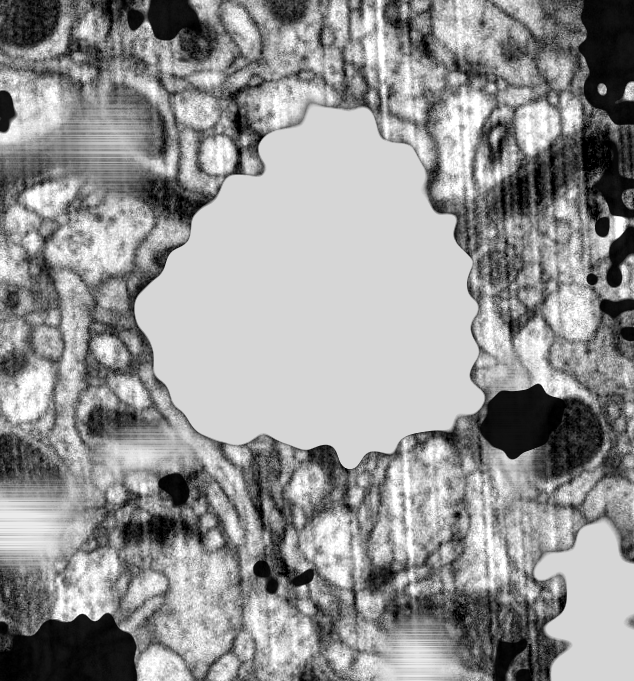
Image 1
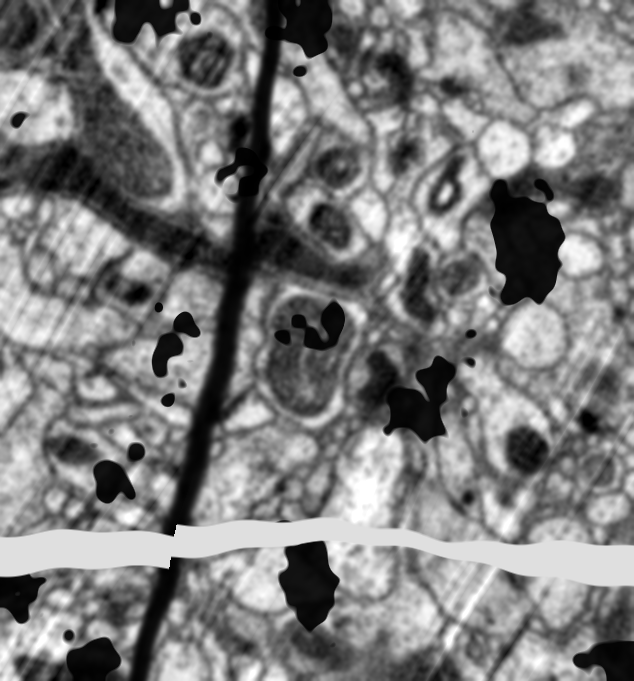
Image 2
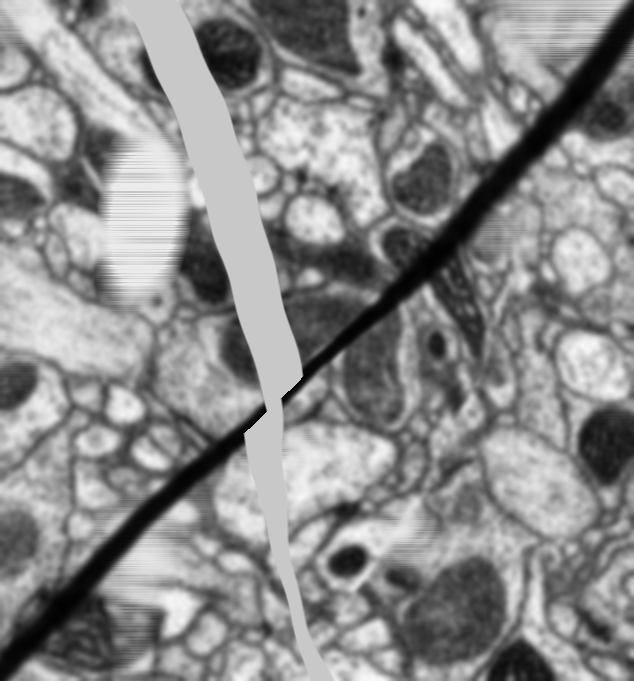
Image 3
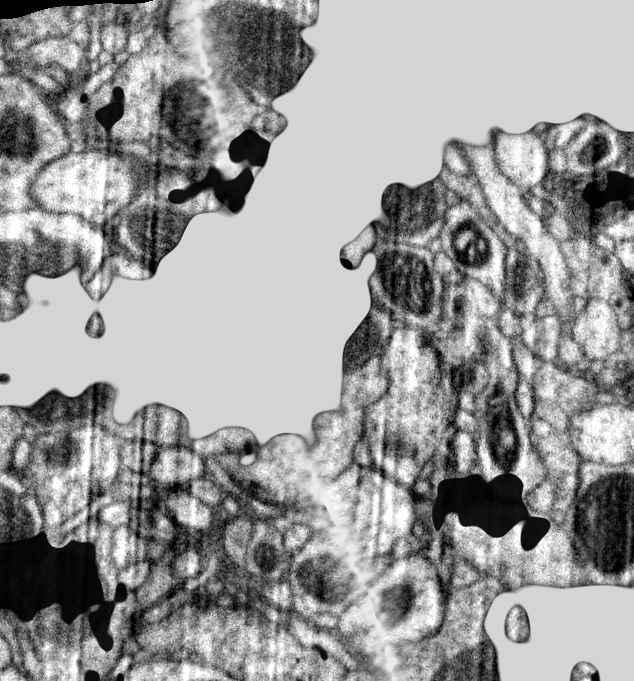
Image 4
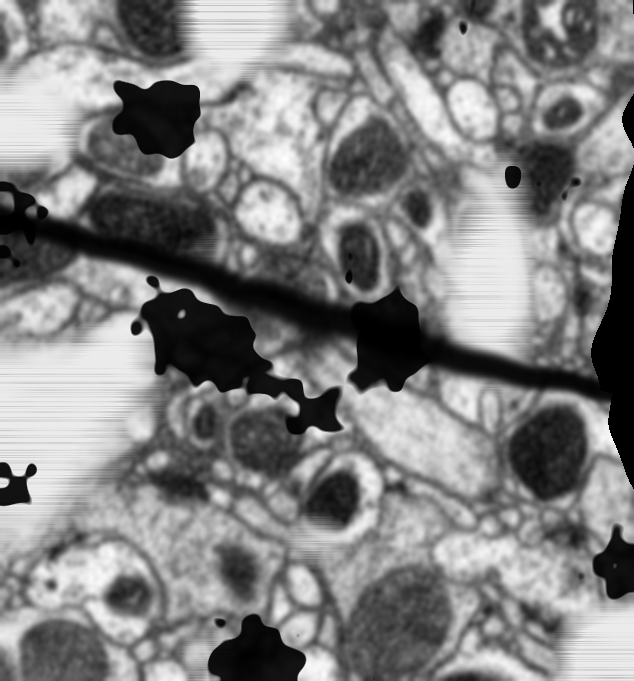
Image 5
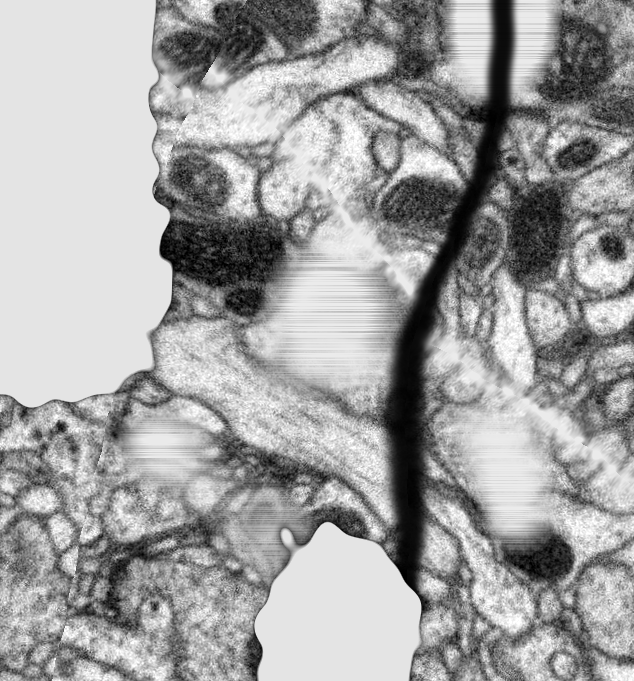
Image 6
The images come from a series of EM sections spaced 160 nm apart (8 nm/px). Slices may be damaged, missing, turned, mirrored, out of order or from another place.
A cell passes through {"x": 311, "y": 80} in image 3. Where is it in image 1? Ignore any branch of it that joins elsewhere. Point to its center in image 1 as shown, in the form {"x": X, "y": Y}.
{"x": 237, "y": 20}

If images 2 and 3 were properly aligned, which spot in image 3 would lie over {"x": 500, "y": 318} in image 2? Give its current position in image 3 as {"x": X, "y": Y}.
{"x": 542, "y": 255}

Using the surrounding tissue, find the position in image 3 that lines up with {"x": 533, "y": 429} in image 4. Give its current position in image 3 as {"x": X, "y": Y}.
{"x": 523, "y": 353}

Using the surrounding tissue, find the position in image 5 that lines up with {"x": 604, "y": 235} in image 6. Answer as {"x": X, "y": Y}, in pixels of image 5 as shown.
{"x": 598, "y": 196}

